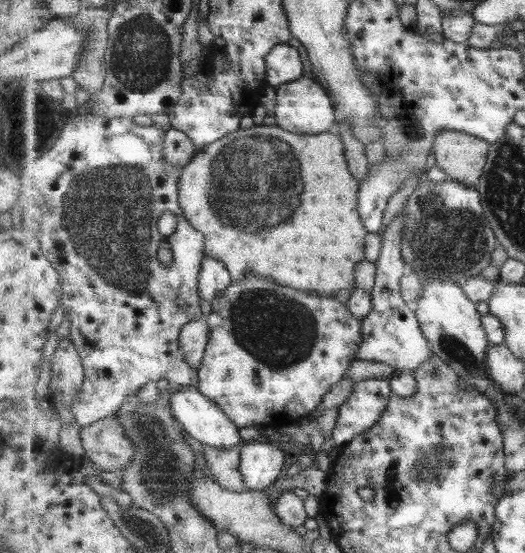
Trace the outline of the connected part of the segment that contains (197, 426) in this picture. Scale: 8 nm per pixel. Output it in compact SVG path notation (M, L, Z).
M180 385L170 398L172 412L182 428L203 445L208 444L220 449L228 449L244 444L239 436L239 427L229 418L229 415L196 385Z

